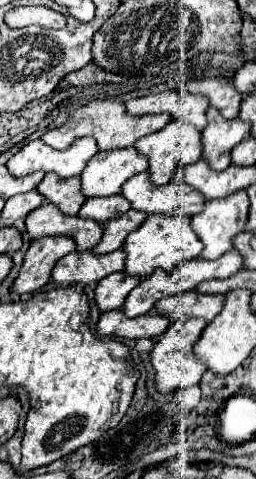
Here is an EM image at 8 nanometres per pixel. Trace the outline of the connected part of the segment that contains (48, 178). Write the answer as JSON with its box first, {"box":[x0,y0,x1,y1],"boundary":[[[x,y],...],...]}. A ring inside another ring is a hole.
{"box":[37,172,87,216],"boundary":[[[55,172],[45,174],[37,190],[45,196],[47,202],[59,206],[59,210],[67,216],[75,216],[83,202],[87,200],[81,192],[81,178],[59,178]]]}

